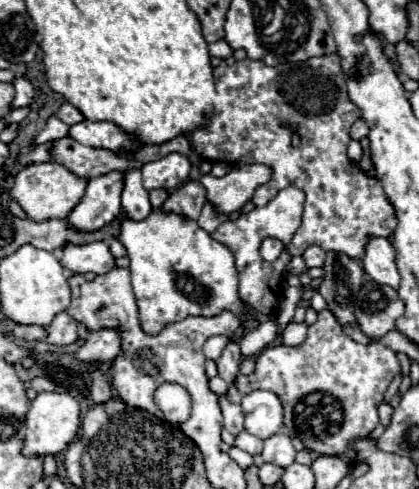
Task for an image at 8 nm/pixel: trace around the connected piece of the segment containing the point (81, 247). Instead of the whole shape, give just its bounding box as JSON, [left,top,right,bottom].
[60,240,114,274]

